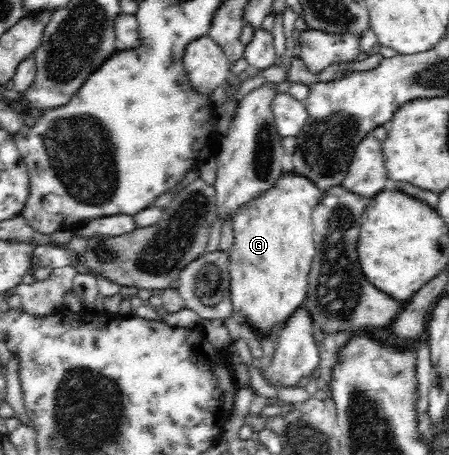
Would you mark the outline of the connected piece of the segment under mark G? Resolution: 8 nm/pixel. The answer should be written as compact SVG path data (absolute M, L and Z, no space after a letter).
M288 172L274 187L267 189L262 196L252 200L247 207L234 217L232 223L233 245L226 251L229 260L230 283L228 299L232 302L232 314L257 339L270 340L274 325L284 323L303 307L309 288L309 273L316 255L312 215L315 205L322 199L323 191L302 176Z

